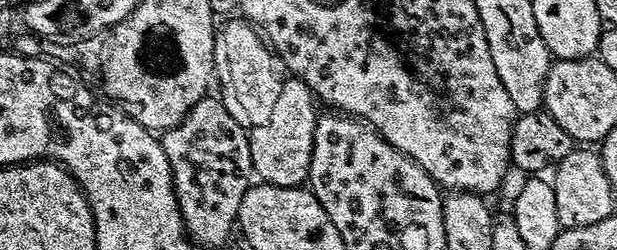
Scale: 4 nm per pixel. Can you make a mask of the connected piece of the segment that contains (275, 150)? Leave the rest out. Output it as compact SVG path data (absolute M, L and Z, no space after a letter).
M289 76L271 112L270 119L251 130L250 159L255 176L261 182L278 187L300 187L308 181L314 147L314 127L318 116L312 89L298 77Z

